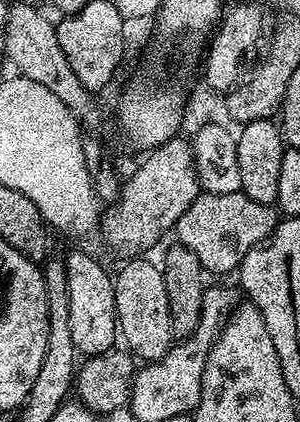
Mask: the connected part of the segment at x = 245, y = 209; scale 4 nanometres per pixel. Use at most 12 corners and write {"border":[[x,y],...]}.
{"border":[[203,192],[173,229],[208,273],[234,273],[277,212]]}

